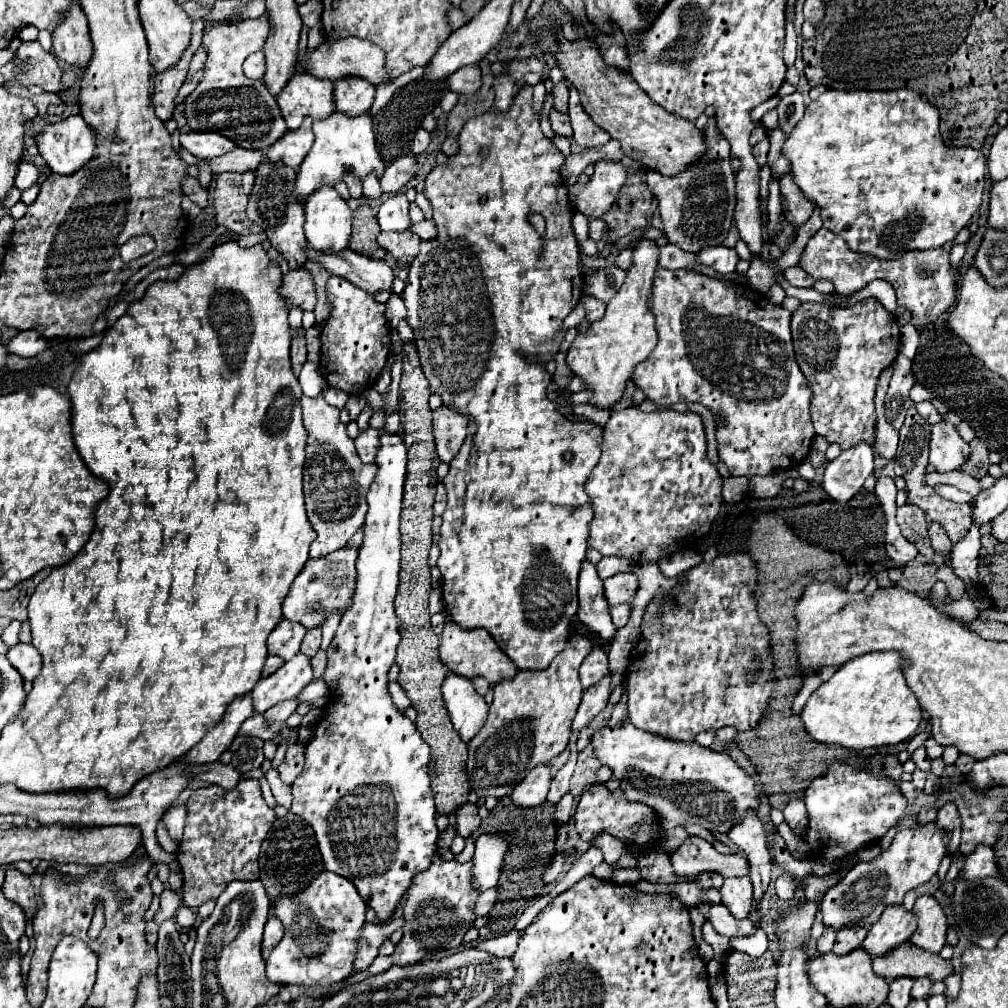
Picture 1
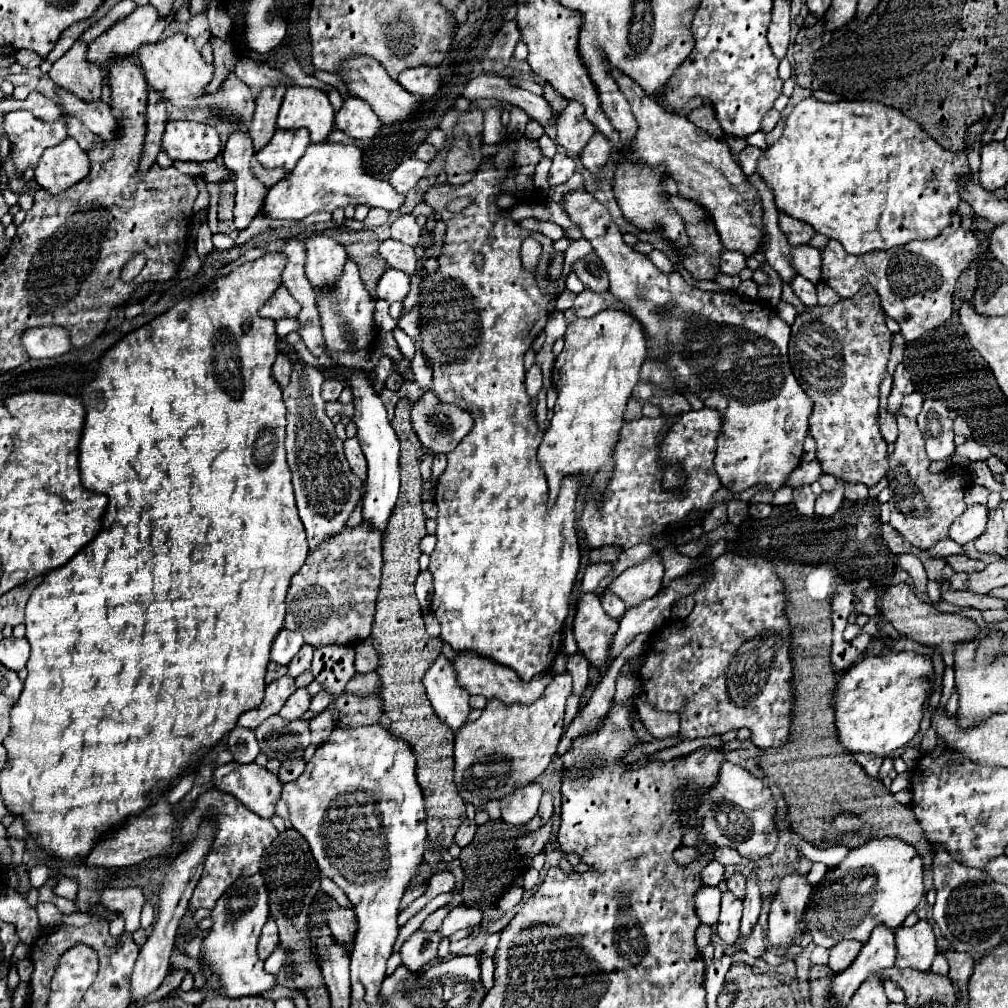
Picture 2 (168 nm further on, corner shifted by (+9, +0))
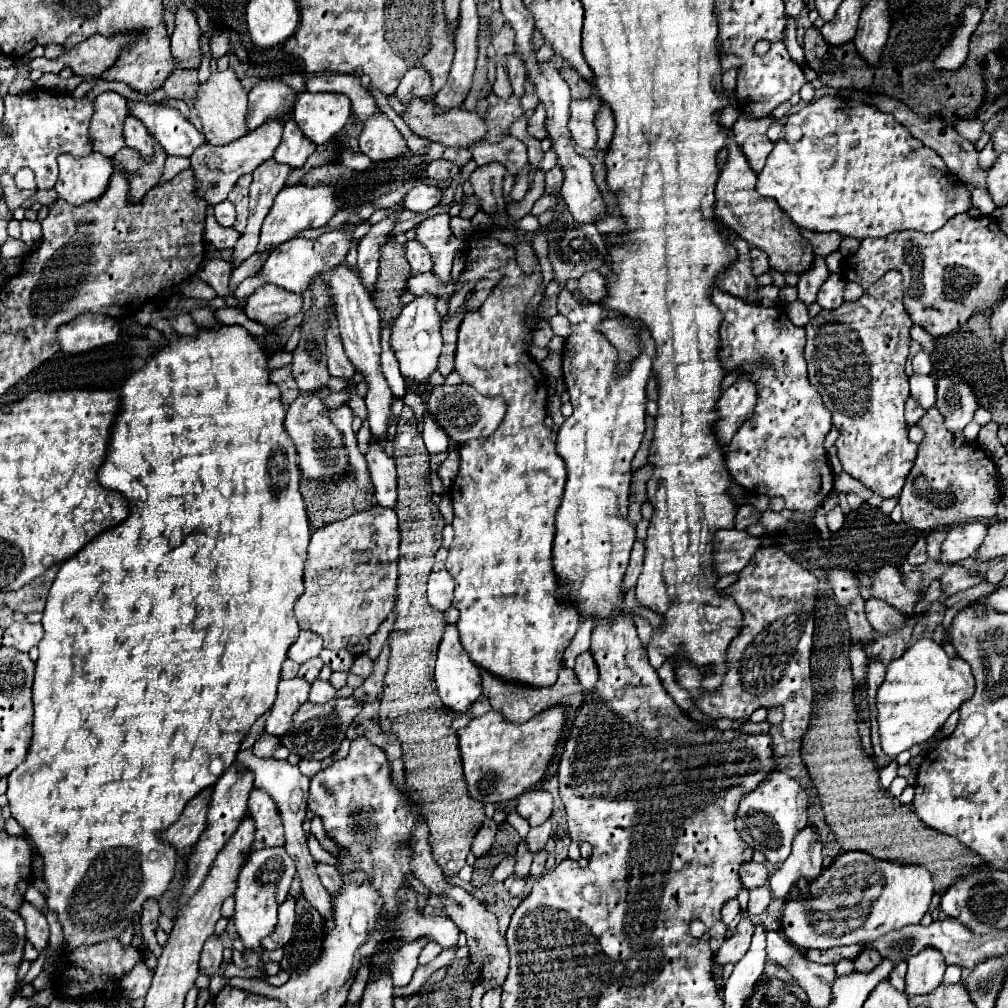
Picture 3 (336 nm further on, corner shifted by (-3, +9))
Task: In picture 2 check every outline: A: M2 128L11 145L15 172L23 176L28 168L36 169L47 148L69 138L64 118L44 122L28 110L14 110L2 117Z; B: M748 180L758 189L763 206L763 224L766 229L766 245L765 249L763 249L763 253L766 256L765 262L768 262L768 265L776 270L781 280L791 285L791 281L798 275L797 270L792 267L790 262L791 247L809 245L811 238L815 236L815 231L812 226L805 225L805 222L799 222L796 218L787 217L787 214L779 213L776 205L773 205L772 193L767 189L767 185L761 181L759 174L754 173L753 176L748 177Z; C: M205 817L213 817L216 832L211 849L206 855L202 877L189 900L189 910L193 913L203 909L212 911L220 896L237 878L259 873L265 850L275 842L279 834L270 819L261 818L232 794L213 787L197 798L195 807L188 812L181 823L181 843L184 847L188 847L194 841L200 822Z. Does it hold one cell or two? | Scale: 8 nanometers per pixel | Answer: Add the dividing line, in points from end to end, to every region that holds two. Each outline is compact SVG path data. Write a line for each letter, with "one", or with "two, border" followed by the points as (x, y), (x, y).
A: one
B: two, border (779, 213), (778, 226), (790, 247)
C: one

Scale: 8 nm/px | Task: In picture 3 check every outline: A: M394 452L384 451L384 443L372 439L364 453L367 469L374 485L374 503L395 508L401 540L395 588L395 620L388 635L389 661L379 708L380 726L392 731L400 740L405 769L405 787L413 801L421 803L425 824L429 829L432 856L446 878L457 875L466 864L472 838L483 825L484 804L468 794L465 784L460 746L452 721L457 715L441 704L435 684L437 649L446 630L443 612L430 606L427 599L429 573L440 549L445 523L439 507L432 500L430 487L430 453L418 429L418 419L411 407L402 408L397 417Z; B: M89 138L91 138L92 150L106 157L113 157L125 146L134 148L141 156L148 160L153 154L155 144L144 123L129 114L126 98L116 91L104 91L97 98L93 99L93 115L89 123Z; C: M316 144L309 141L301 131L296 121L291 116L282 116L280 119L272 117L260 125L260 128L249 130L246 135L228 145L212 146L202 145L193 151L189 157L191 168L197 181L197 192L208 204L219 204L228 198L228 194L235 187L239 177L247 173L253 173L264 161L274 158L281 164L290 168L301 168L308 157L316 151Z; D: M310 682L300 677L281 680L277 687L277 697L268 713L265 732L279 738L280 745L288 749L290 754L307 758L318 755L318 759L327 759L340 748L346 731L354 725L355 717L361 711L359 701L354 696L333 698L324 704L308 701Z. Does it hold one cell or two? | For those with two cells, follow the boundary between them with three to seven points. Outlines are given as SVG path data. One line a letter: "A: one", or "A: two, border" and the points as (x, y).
A: two, border (391, 453), (396, 471), (395, 507)
B: two, border (128, 113), (122, 123), (122, 135), (125, 145)
C: two, border (291, 118), (287, 119), (282, 125), (280, 142), (273, 150), (273, 157)
D: two, border (307, 701), (294, 712), (291, 717), (289, 730), (279, 738)

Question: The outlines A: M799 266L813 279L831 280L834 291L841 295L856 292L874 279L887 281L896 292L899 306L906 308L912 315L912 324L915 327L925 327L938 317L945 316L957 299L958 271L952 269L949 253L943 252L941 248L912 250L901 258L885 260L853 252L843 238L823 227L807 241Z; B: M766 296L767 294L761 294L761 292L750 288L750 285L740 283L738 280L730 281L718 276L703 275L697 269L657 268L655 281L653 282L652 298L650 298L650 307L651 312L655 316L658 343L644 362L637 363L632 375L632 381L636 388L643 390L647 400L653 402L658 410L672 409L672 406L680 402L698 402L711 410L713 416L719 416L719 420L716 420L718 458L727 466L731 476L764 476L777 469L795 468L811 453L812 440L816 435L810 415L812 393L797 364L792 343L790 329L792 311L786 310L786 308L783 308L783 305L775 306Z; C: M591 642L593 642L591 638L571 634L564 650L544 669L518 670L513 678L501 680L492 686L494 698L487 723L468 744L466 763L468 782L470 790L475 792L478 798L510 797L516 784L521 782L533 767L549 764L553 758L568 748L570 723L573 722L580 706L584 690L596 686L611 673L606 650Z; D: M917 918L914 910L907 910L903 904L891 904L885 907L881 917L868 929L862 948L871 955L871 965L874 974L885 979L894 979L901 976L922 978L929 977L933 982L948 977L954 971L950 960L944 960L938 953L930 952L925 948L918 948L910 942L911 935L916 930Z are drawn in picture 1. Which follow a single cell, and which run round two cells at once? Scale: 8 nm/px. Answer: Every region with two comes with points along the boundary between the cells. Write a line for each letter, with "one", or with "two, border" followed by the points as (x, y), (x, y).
A: one
B: one
C: two, border (595, 645), (582, 660), (578, 670), (580, 684), (584, 689)
D: two, border (909, 940), (901, 942), (880, 955), (871, 955)

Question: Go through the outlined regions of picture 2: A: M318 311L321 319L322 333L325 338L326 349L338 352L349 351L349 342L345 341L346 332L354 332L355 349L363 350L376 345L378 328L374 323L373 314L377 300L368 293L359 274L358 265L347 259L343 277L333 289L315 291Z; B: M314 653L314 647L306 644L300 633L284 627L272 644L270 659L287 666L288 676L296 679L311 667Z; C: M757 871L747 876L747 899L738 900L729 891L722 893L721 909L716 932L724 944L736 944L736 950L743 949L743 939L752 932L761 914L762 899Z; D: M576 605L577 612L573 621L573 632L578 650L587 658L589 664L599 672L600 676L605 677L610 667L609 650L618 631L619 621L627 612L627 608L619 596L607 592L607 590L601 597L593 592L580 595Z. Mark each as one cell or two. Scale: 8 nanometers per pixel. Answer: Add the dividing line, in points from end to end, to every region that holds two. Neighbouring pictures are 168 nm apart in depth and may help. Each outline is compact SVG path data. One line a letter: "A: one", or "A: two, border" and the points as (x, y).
A: one
B: two, border (304, 642), (296, 654), (287, 666)
C: two, border (743, 901), (740, 922), (736, 942)
D: two, border (600, 597), (599, 601), (603, 609), (618, 621)

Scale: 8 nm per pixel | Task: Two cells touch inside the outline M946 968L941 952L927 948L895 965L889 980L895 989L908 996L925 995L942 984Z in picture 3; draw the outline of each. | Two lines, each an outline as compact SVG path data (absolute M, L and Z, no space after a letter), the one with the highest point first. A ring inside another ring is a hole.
M935 948L924 949L906 962L906 995L925 995L942 984L947 964Z
M901 960L901 963L895 965L894 970L890 972L890 984L893 985L895 989L898 989L898 991L905 992L906 974L907 962L905 960Z

